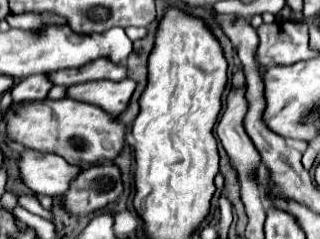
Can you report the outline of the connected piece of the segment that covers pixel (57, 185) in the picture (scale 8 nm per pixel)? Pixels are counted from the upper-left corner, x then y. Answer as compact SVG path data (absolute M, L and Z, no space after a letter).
M25 149L19 157L19 179L39 195L61 197L77 175L79 167L69 165L59 155Z

